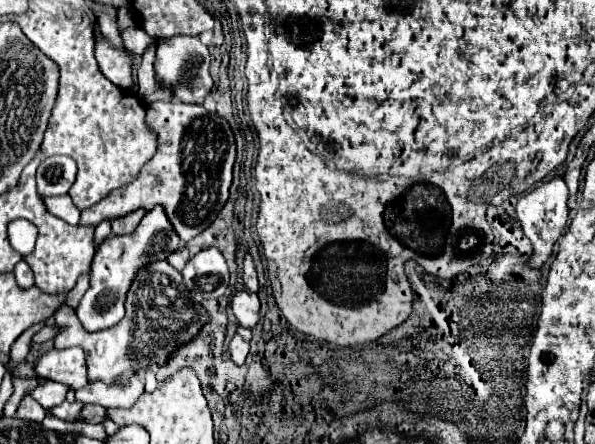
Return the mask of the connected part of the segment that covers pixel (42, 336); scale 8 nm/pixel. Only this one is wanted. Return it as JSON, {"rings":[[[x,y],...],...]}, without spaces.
{"rings":[[[55,323],[45,325],[43,329],[39,329],[39,331],[31,337],[31,341],[33,341],[33,343],[45,343],[45,341],[51,341],[51,339],[55,339],[57,331],[61,331],[61,327],[57,327]]]}

